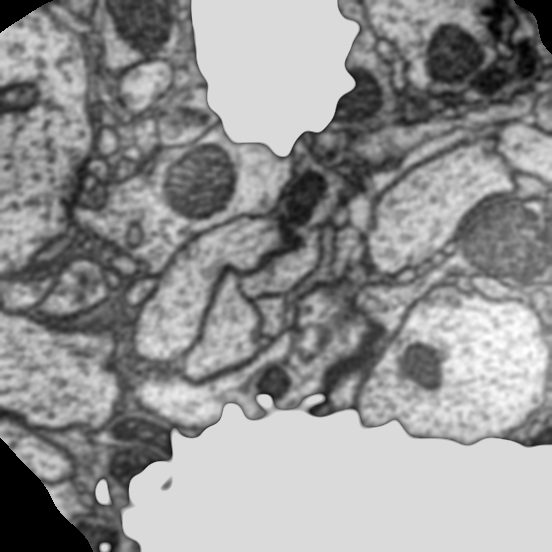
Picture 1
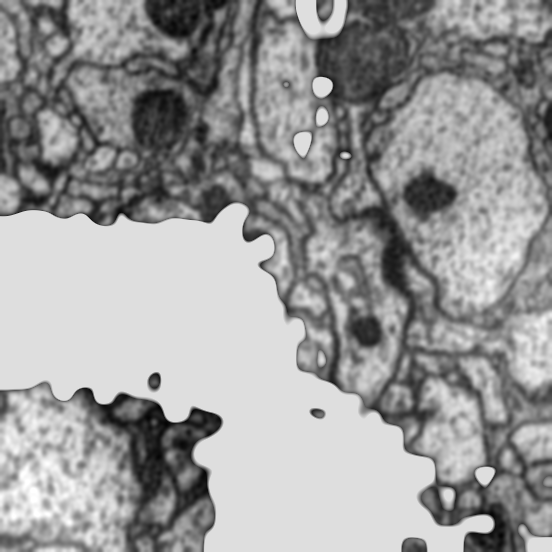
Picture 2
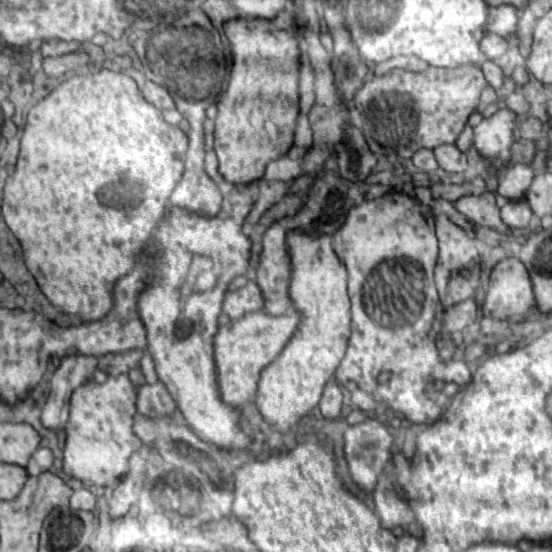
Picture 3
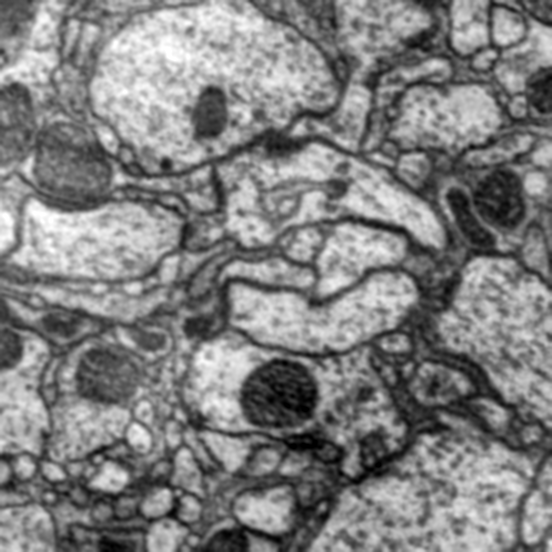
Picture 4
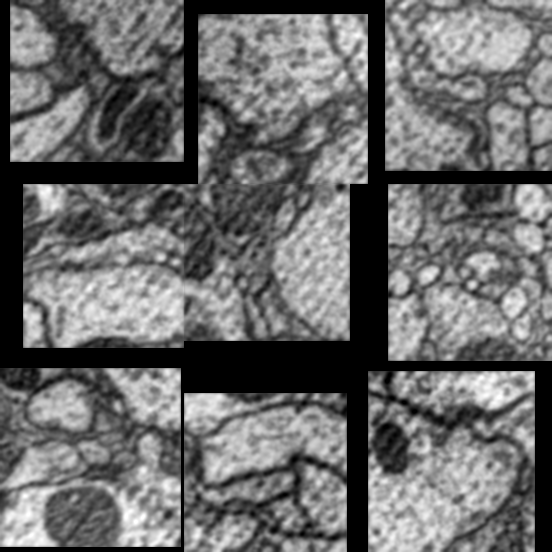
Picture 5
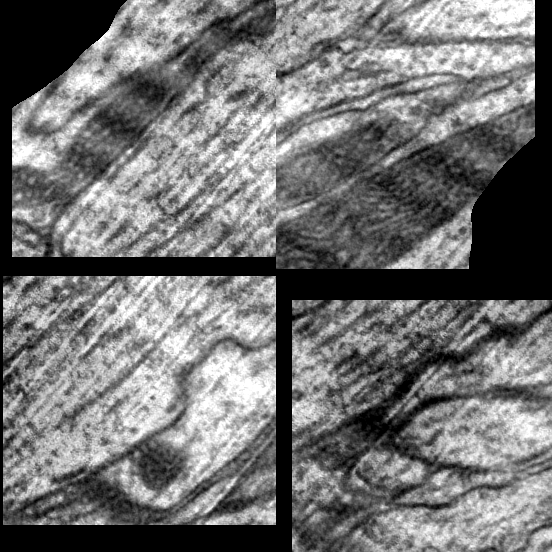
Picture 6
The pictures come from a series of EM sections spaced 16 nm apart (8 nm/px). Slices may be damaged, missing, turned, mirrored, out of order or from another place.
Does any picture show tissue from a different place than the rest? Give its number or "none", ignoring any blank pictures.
6

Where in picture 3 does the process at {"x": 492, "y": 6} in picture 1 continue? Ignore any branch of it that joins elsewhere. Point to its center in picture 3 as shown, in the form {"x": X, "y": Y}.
{"x": 408, "y": 6}

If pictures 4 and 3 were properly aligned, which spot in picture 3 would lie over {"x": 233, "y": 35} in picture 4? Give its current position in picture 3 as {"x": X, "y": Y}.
{"x": 41, "y": 210}

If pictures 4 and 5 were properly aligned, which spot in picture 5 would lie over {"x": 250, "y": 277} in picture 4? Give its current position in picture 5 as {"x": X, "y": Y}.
{"x": 229, "y": 485}

